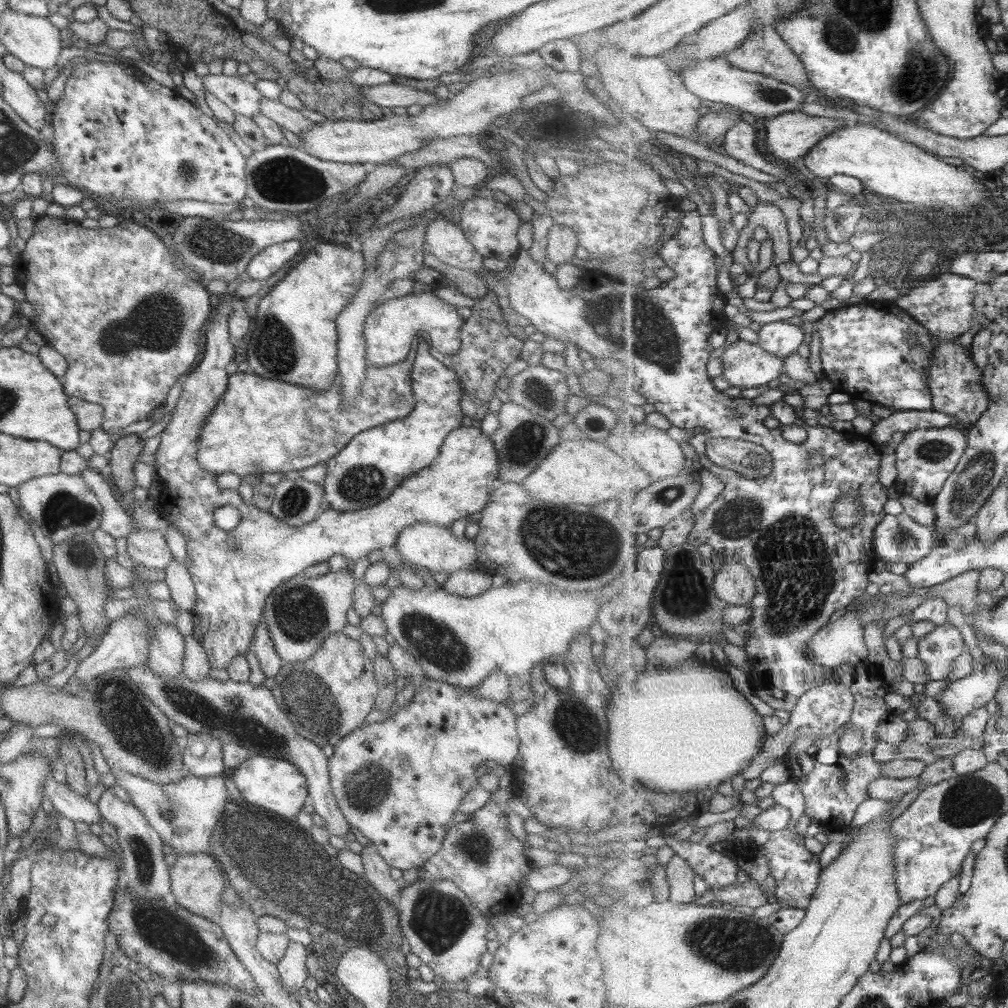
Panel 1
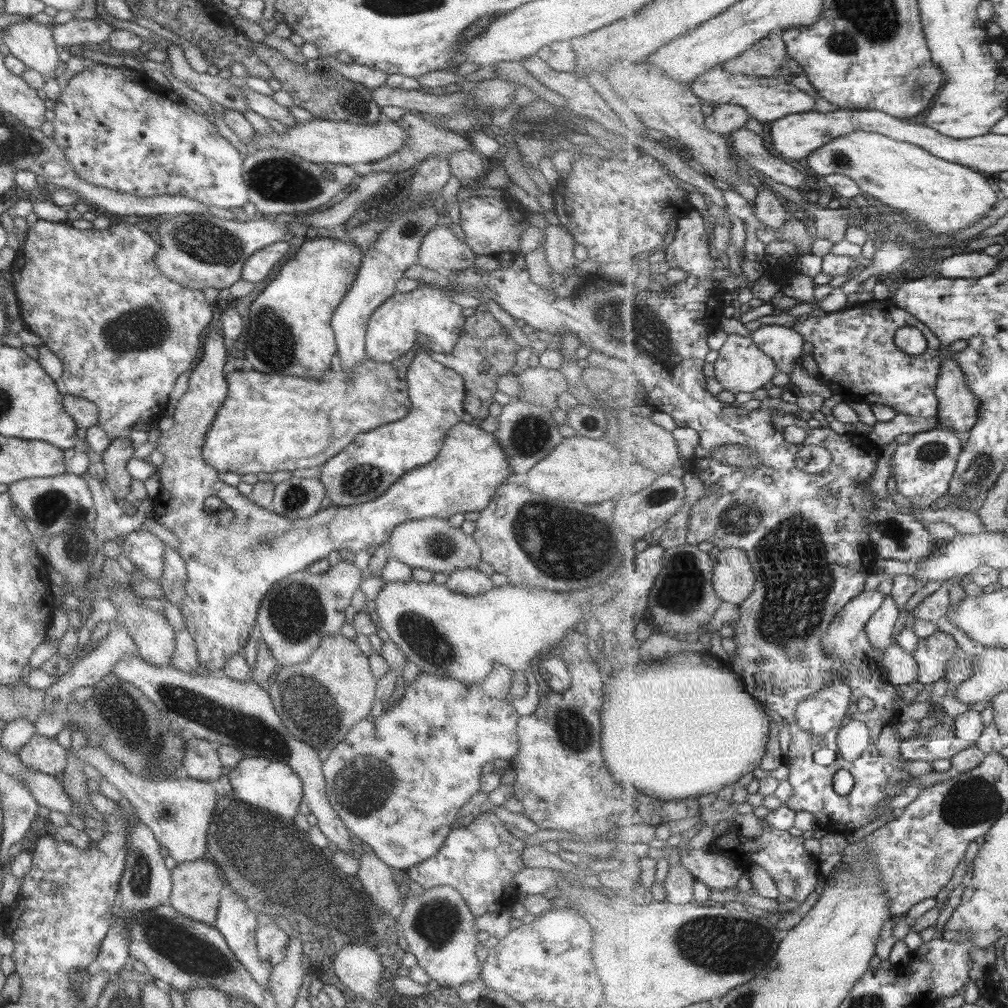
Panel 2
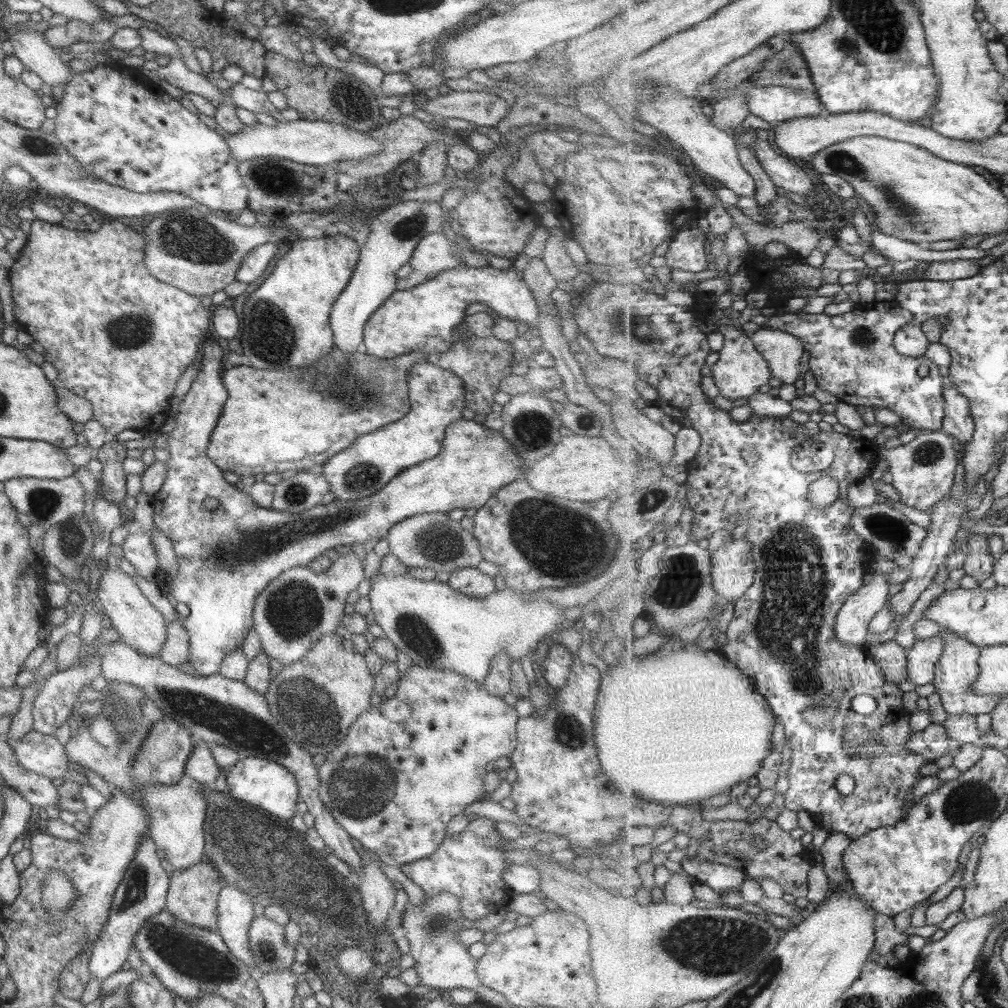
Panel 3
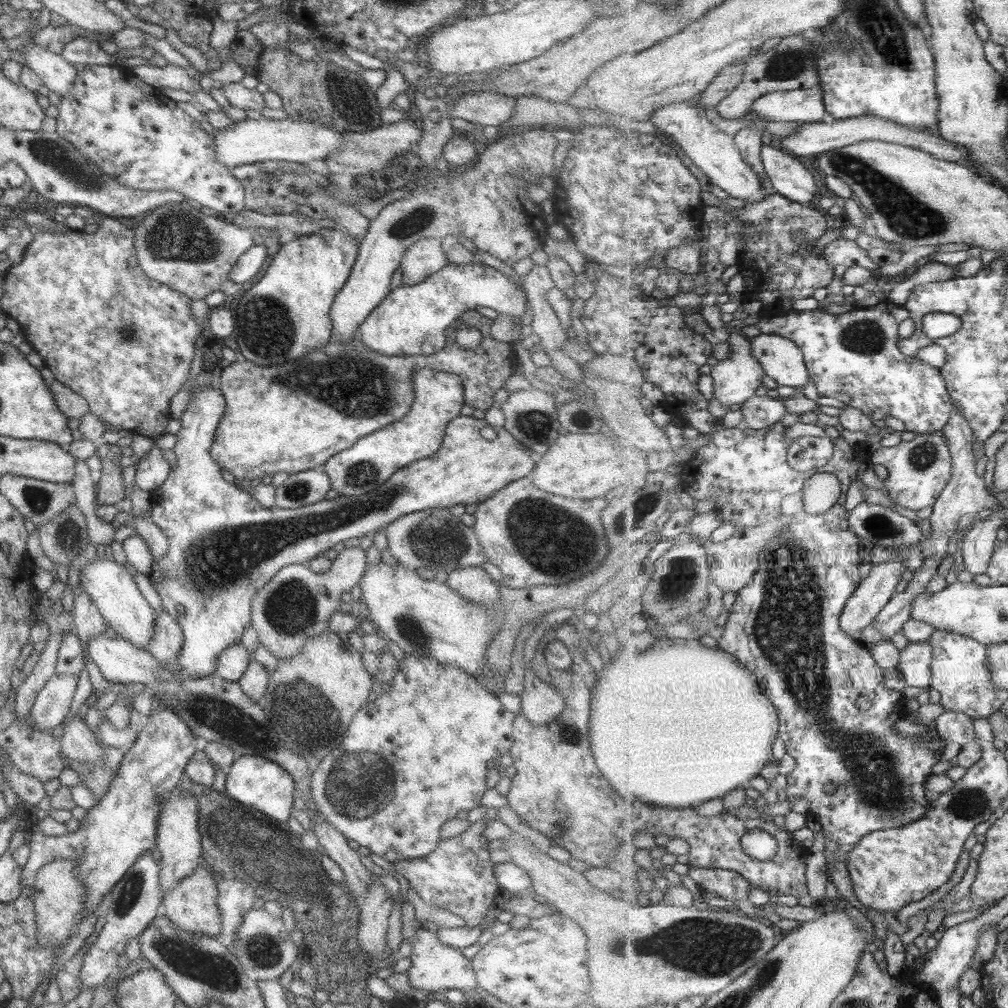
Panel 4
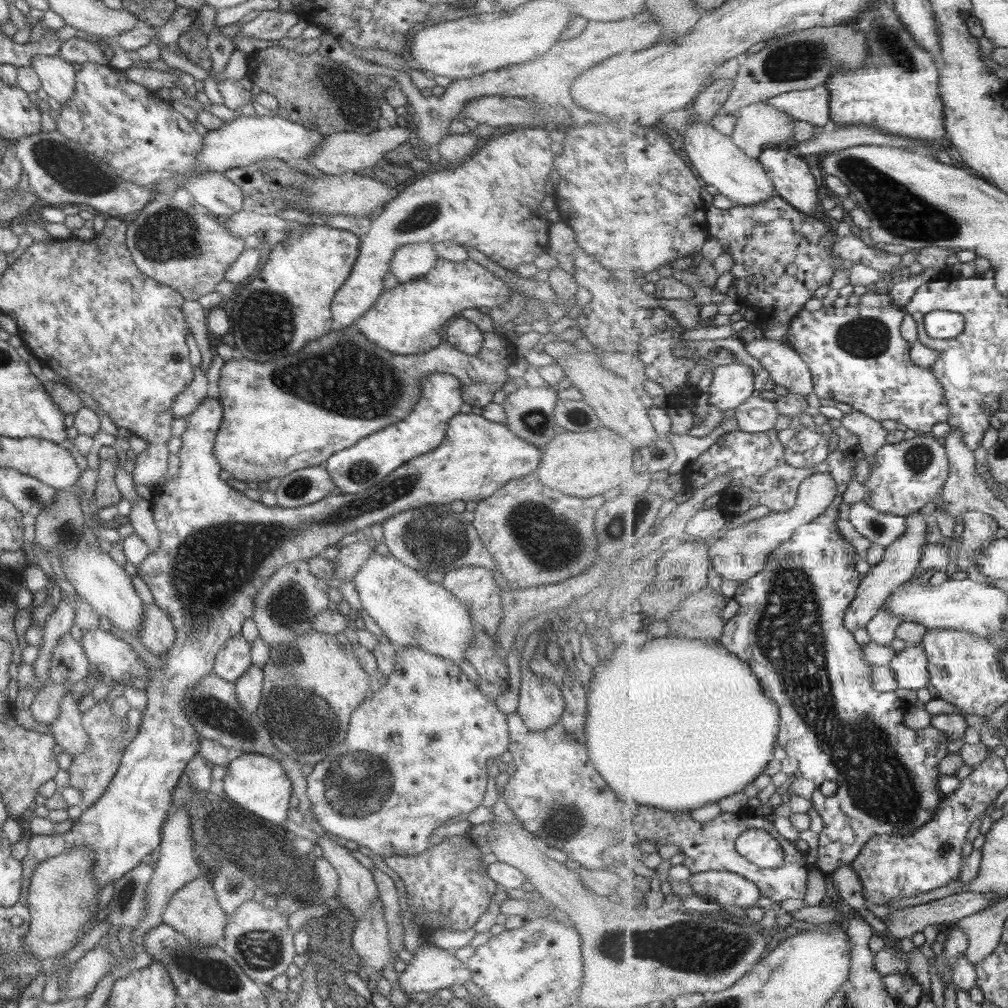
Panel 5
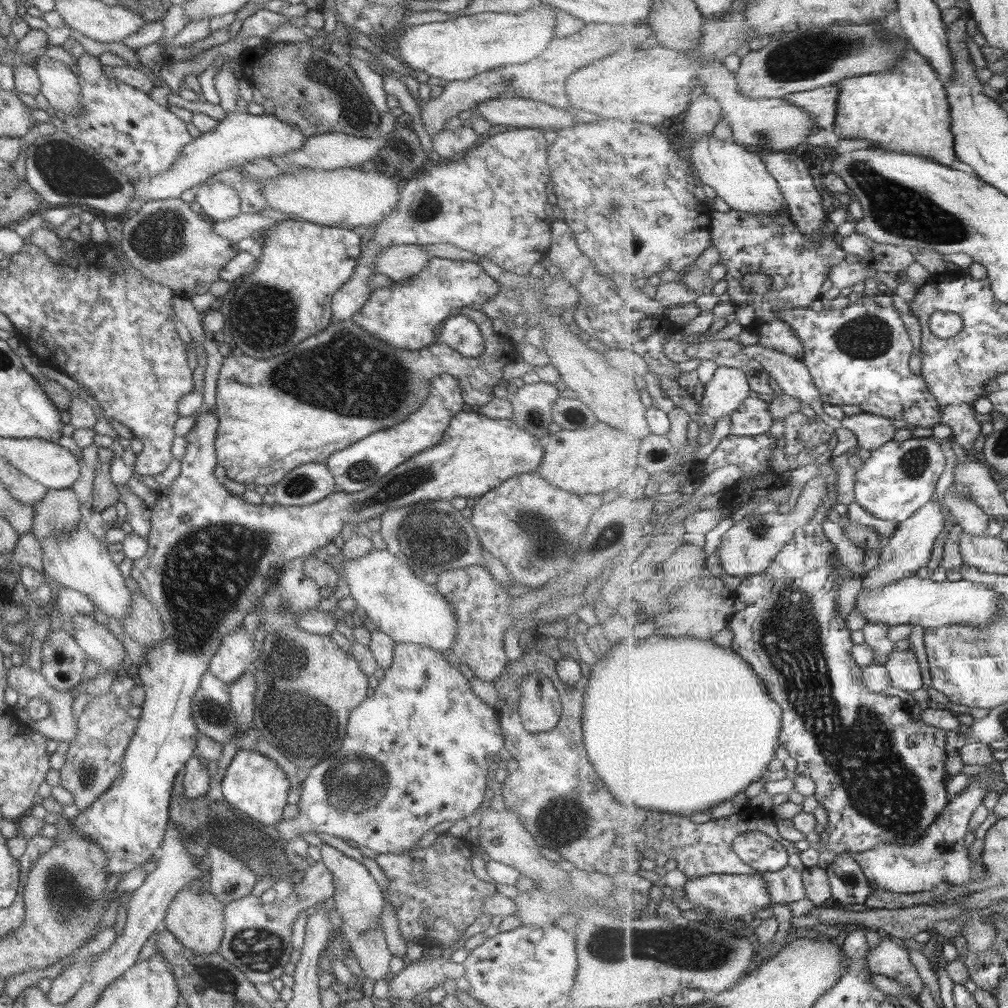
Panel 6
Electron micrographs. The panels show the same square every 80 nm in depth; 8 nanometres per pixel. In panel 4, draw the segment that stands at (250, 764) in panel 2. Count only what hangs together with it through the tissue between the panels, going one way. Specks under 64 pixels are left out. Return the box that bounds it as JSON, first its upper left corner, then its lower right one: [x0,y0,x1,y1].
[223,756,295,822]

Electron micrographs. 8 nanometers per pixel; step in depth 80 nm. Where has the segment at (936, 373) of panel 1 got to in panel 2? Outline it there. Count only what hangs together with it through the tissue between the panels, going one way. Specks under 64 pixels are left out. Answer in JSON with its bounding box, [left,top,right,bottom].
[936,352,980,438]

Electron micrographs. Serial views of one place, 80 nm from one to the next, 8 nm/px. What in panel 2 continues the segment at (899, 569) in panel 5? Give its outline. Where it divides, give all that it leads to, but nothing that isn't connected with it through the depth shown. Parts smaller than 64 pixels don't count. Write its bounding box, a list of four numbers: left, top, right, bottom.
[822,588,885,660]

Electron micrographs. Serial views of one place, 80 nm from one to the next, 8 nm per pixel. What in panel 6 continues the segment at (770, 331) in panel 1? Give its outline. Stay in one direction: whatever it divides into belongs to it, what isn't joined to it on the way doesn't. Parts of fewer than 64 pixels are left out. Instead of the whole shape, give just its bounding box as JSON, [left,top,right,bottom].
[743,342,823,405]

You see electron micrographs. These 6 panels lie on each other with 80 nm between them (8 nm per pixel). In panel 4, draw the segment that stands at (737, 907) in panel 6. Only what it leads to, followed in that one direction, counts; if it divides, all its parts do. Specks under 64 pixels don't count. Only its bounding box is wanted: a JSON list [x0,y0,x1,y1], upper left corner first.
[688,866,751,900]

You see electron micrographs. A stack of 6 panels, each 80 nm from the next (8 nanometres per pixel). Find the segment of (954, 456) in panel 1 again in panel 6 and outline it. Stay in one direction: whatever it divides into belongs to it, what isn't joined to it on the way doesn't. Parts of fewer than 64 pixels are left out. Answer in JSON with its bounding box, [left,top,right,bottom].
[854,437,947,523]

